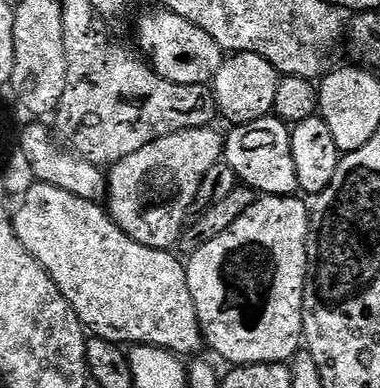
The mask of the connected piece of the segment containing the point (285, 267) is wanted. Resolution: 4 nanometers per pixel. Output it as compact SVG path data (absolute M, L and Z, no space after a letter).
M262 195L255 198L253 205L248 209L248 213L236 217L236 221L232 221L232 225L228 225L228 229L224 229L224 233L212 237L207 243L195 249L189 256L190 263L188 259L188 262L185 264L188 289L192 293L192 301L196 305L196 313L202 326L205 342L220 358L227 359L227 364L286 363L293 360L294 356L298 354L300 348L303 346L302 310L306 304L308 294L308 276L312 271L312 251L311 248L310 251L306 248L306 238L309 235L311 238L312 223L310 227L310 211L301 201L303 202L301 198L294 195Z

